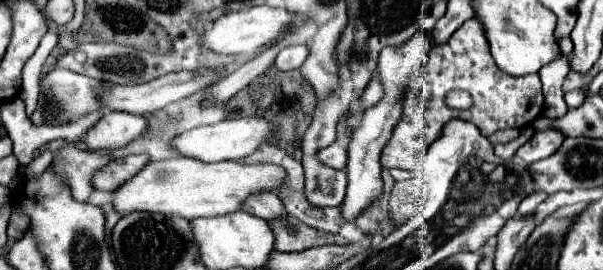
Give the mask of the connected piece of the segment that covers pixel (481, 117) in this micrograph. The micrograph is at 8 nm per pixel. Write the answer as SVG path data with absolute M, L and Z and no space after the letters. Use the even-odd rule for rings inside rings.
M471 18L455 36L449 38L443 46L433 46L421 66L419 72L413 74L413 80L405 92L405 108L399 124L393 130L389 144L381 154L383 168L403 168L403 170L417 170L417 162L423 160L429 146L441 134L441 128L451 118L461 118L473 122L481 134L489 136L497 130L505 128L523 128L529 126L537 116L543 114L543 92L539 74L529 76L509 76L501 72L489 54L489 42L481 28L481 22ZM449 90L467 90L473 98L473 106L469 110L453 110L445 104L443 96Z

